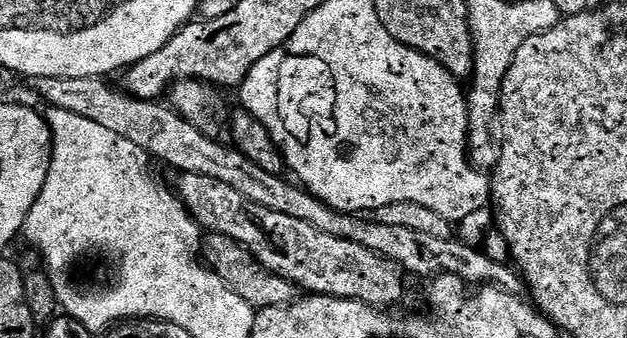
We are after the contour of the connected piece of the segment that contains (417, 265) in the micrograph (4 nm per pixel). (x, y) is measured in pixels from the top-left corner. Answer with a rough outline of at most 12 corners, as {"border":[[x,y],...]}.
{"border":[[37,77],[91,119],[180,173],[398,263],[523,298],[483,248],[340,213],[163,104],[99,77]]}

